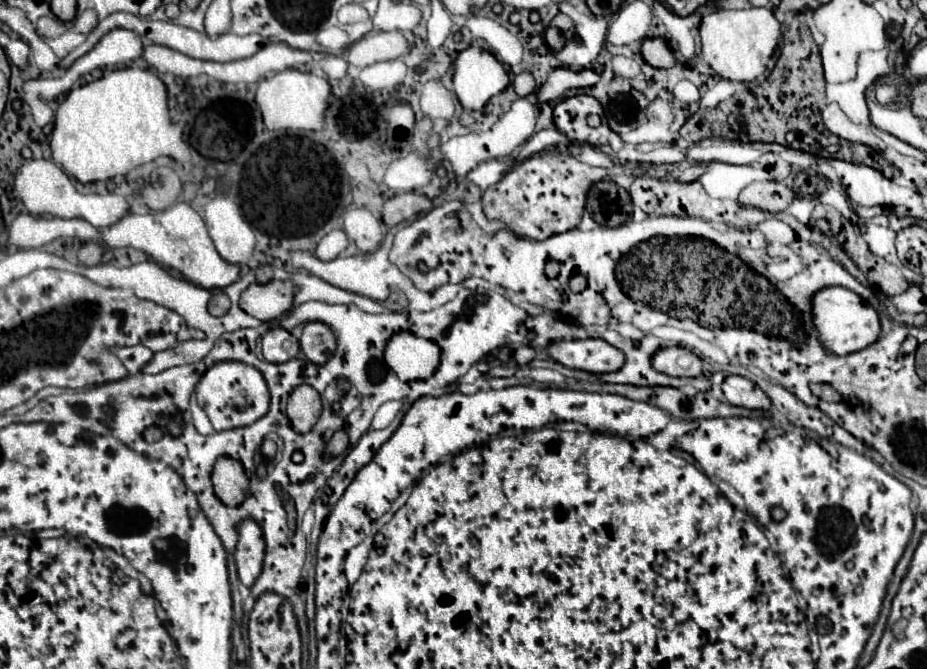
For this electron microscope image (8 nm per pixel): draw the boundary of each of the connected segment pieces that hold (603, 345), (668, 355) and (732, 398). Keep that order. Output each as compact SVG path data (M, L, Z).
M603 339L557 341L547 347L547 353L551 359L563 363L565 367L589 373L619 371L625 363L623 353Z
M667 347L653 355L653 367L673 377L699 377L703 361L683 347Z
M729 375L723 381L723 393L731 405L747 407L747 409L771 409L769 397L749 379L739 377L739 375Z

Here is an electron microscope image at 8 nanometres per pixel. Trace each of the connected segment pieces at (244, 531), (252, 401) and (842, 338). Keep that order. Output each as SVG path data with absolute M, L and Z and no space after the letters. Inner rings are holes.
M243 519L237 525L237 533L239 533L239 539L235 549L235 561L237 561L239 579L243 585L251 587L263 567L263 557L265 557L263 531L257 521Z
M241 361L215 363L199 381L195 393L197 393L197 403L211 419L215 431L225 431L255 423L269 411L269 401L271 401L263 373Z
M825 287L819 289L811 299L811 323L819 333L821 345L833 355L849 355L865 349L877 341L881 333L879 317L873 307L869 307L857 293L845 287Z

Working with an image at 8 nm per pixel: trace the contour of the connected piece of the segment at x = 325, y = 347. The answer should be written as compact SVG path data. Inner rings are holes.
M319 321L303 325L303 335L299 343L303 355L317 365L323 365L335 353L335 333Z

